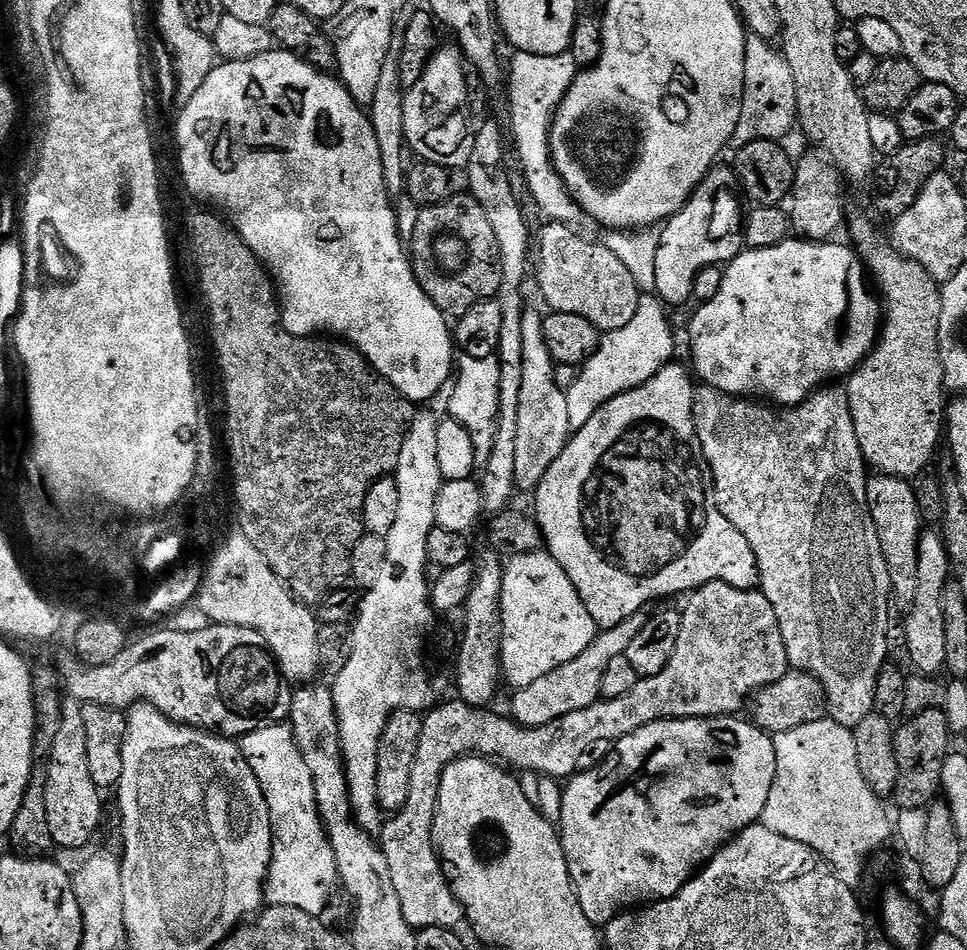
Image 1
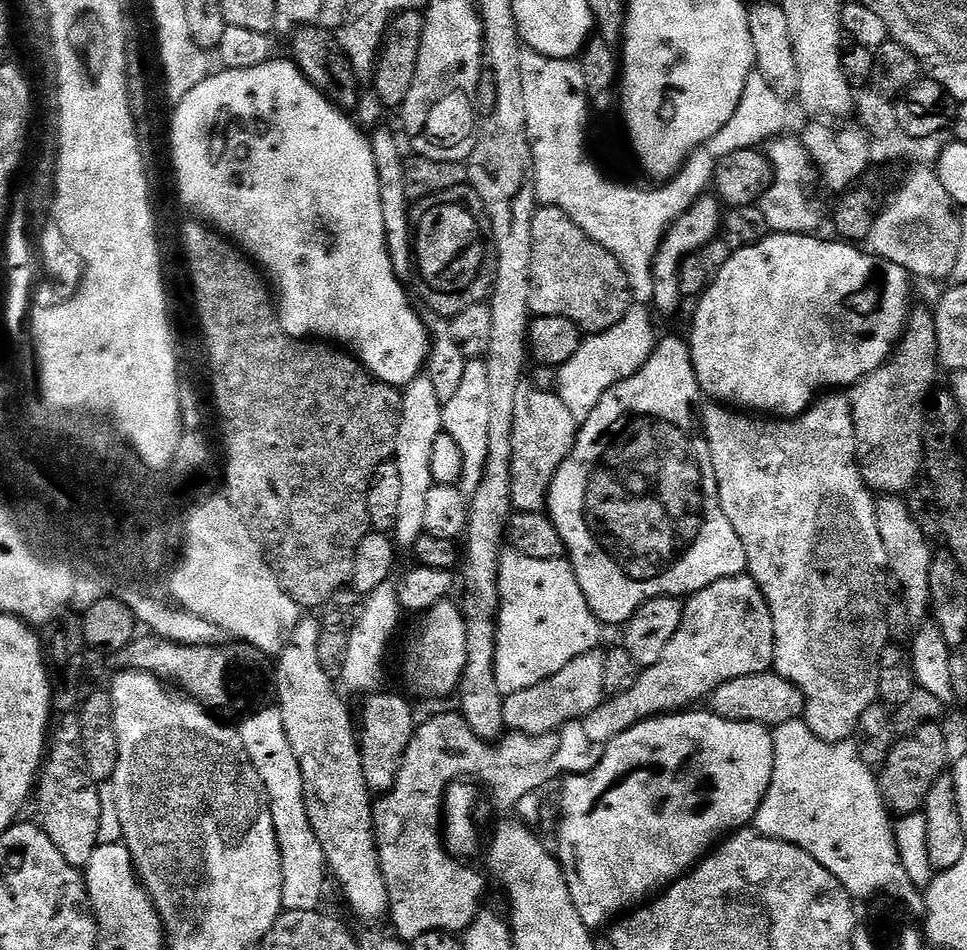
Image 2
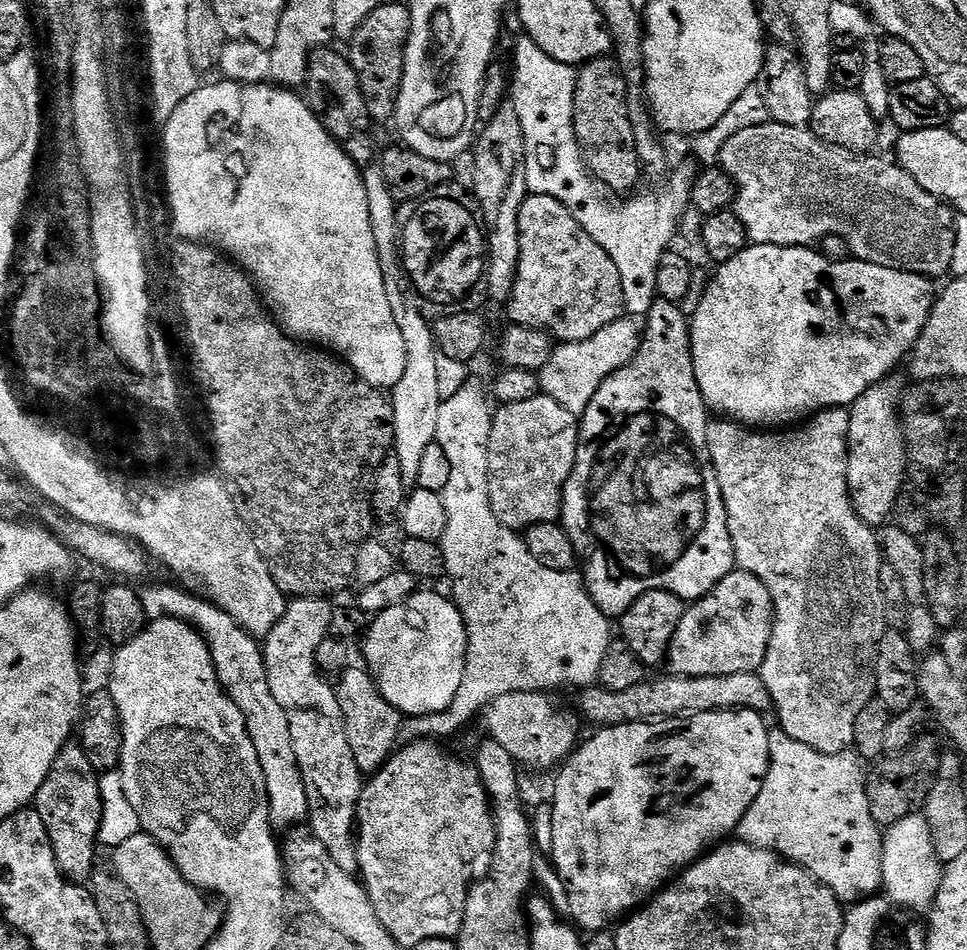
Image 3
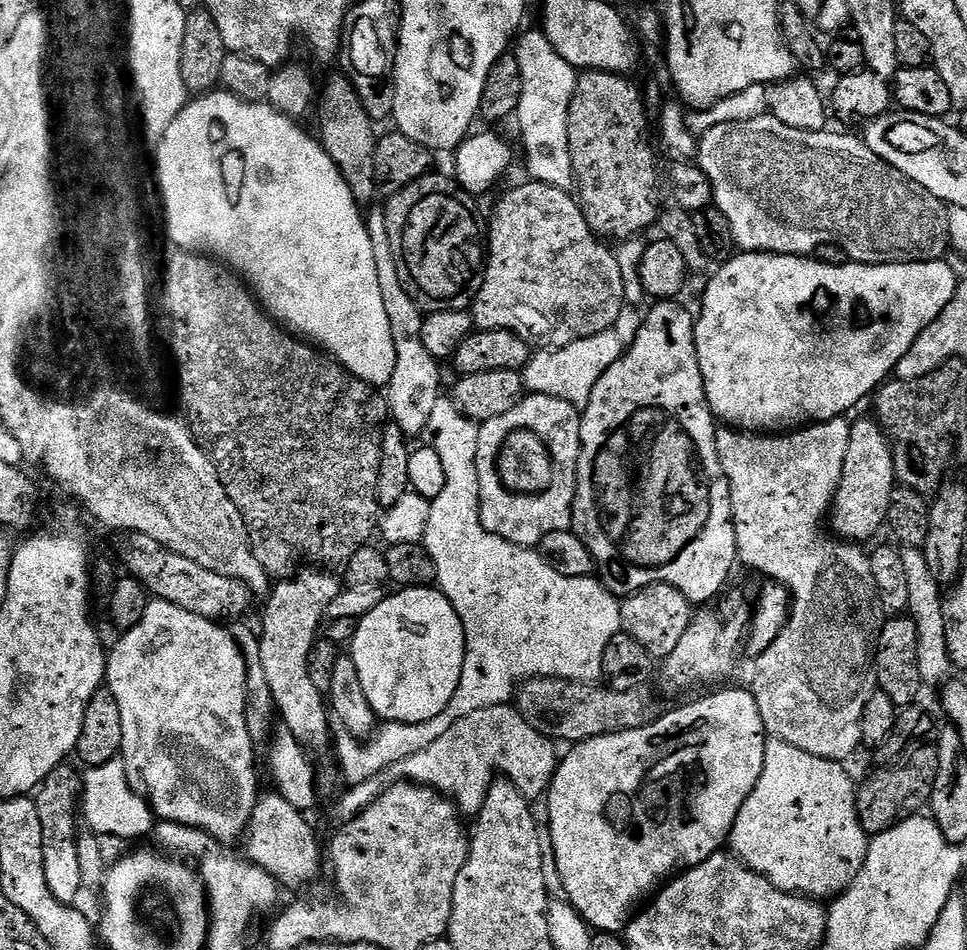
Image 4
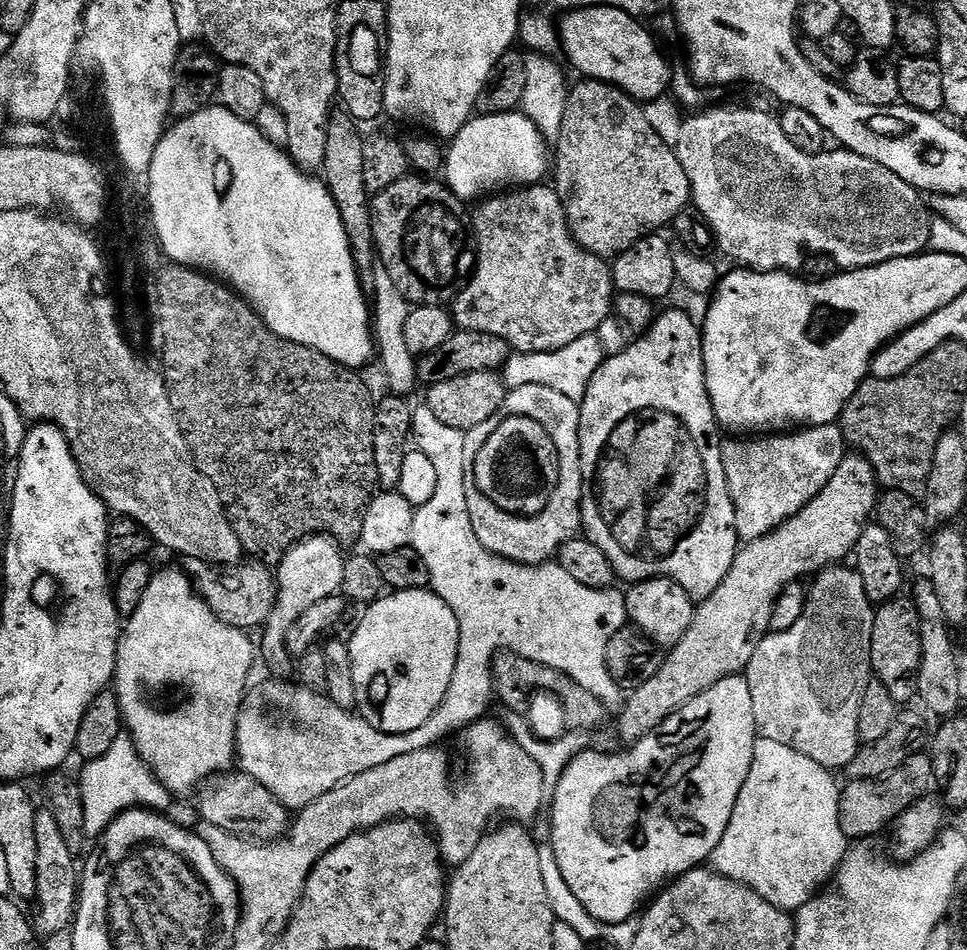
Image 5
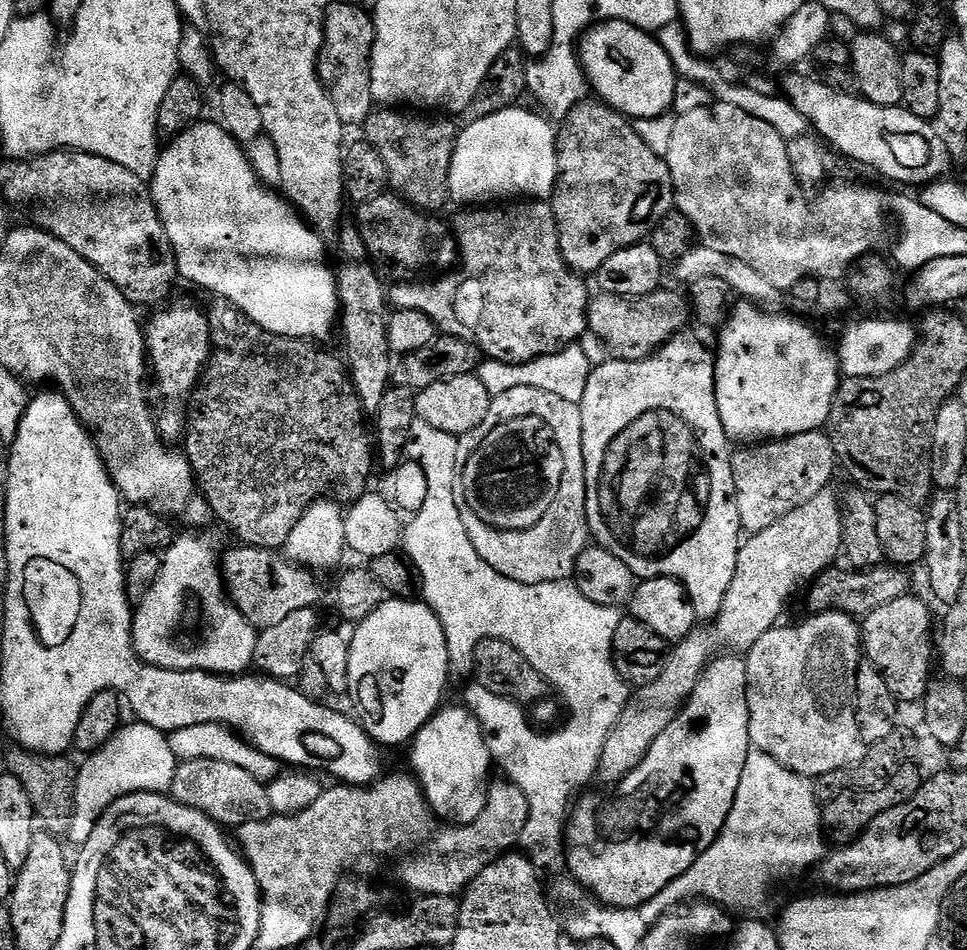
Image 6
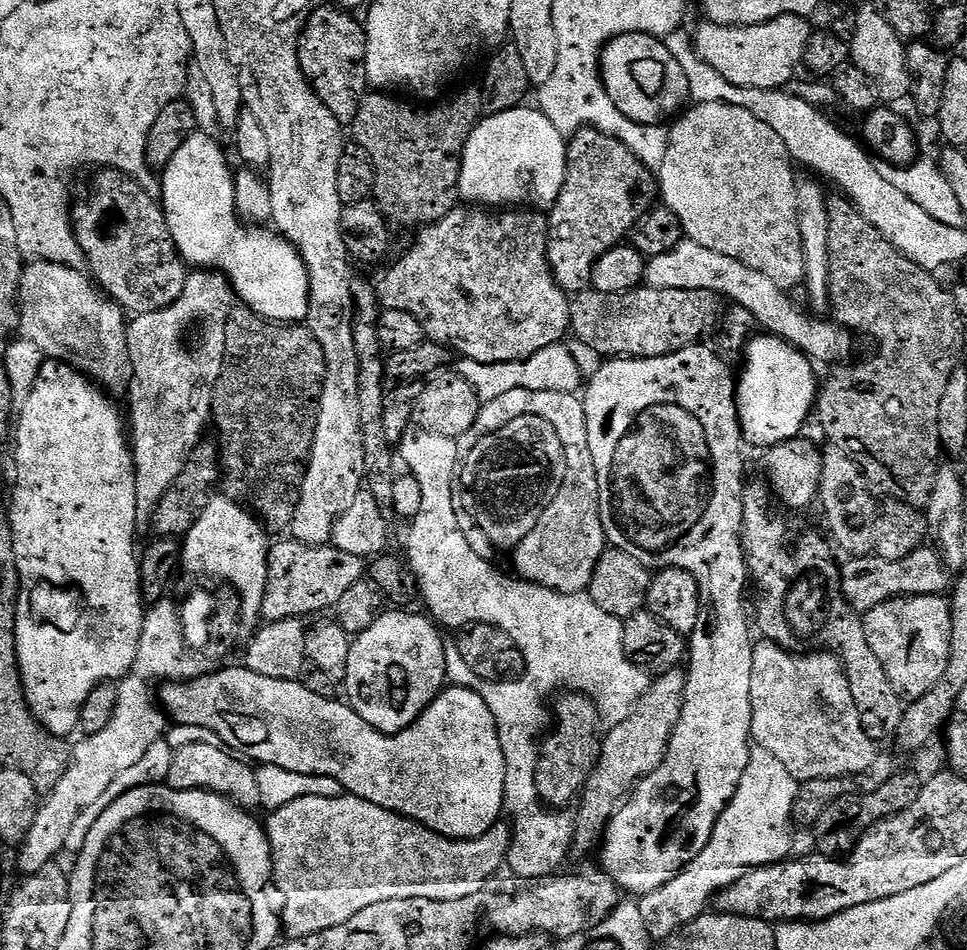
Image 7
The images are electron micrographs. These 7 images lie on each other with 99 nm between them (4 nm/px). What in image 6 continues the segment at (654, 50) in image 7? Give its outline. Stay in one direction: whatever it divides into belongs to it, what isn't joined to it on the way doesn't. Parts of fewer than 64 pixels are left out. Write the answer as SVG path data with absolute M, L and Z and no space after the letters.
M601 20L580 37L578 51L580 64L584 67L584 75L588 77L591 91L605 104L609 104L615 112L621 112L633 121L659 120L672 108L678 75L670 55L662 48L653 33L644 32L625 20Z

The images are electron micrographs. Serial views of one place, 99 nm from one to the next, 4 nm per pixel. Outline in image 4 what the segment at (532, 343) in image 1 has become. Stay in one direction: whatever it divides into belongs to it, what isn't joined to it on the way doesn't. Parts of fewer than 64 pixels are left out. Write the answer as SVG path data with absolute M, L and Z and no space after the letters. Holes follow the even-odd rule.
M525 395L512 410L490 418L478 427L478 494L480 495L480 521L490 534L506 538L523 548L535 549L554 530L572 527L572 507L578 482L578 462L582 450L582 412L579 407L553 396ZM515 432L533 432L548 448L552 459L552 481L544 492L536 496L519 496L509 492L500 482L500 447Z

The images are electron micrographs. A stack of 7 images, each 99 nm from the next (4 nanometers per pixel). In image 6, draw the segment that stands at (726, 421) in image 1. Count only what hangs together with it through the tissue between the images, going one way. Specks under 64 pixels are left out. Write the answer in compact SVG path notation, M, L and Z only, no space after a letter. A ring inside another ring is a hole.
M827 431L807 432L787 436L784 440L760 442L733 451L732 473L736 500L743 512L745 525L756 524L757 529L778 522L791 508L802 506L833 482L838 457ZM817 612L807 617L809 620L801 622L797 628L784 628L777 626L771 628L748 653L748 713L750 714L750 738L751 747L758 752L765 752L774 757L782 766L789 768L800 776L815 778L822 774L830 774L830 770L849 768L851 764L857 764L863 758L866 745L862 734L858 730L858 718L856 717L856 687L858 686L858 670L862 663L862 628L857 617L848 616L845 612Z

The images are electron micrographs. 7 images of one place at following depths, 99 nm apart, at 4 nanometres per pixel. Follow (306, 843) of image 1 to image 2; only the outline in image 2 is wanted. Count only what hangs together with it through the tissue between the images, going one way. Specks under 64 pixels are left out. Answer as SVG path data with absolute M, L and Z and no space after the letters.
M276 706L261 708L258 714L243 717L243 724L242 735L246 754L254 770L258 770L258 778L262 778L264 789L268 791L268 801L272 804L276 841L282 858L284 907L289 912L315 912L321 907L324 875L327 877L330 869L324 860L322 846L310 826L310 818L306 814L302 770L298 766L298 758L294 758L294 750L290 750L290 738L286 738L286 730L282 726L282 714Z

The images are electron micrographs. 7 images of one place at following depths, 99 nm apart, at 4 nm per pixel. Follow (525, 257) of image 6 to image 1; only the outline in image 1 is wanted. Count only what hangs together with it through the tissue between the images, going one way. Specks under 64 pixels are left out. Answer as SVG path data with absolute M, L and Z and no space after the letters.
M551 222L543 225L545 228L540 232L540 249L534 252L534 280L544 295L547 306L553 312L562 314L578 314L578 318L586 318L601 333L607 334L614 330L622 330L630 318L638 310L638 302L641 298L640 287L634 282L634 274L622 266L622 262L602 242L596 244L587 235L570 230L561 224Z

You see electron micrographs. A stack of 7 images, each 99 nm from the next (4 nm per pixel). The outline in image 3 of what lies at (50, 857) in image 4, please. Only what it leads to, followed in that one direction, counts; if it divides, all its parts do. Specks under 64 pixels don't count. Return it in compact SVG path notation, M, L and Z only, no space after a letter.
M79 743L65 744L58 758L54 758L54 766L50 766L50 774L46 774L46 782L42 782L38 790L34 807L46 826L46 834L61 872L73 882L91 881L98 867L96 848L102 822L102 794L100 776L94 766L90 766Z

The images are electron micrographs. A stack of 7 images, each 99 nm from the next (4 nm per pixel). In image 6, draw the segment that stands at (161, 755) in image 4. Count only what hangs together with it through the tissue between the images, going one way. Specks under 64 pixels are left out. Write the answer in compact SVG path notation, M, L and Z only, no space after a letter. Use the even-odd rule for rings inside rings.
M177 535L172 543L163 549L154 586L150 586L146 598L142 598L142 602L135 605L132 613L132 641L141 660L146 664L179 672L198 671L212 672L216 676L238 676L247 673L253 667L257 635L257 628L228 599L222 575L222 560L218 554L216 557L211 542L203 540L200 536ZM188 596L197 596L200 599L200 608L204 611L205 622L208 623L208 633L205 634L204 641L192 649L176 644L176 631L184 620L184 603L187 602Z

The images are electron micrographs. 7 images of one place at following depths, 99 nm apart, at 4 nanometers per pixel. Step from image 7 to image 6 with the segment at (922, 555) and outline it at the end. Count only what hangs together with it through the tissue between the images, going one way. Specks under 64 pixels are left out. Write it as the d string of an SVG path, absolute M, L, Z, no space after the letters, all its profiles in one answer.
M887 562L874 568L853 570L847 566L827 568L821 576L811 581L808 592L808 612L845 612L848 616L863 618L870 615L878 606L886 606L886 602L894 602L894 598L902 598L913 591L912 580L905 569Z

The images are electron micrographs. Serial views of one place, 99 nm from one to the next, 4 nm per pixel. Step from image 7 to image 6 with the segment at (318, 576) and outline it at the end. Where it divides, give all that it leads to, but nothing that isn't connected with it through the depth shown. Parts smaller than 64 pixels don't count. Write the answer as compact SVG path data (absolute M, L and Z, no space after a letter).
M237 546L222 558L222 575L228 599L257 630L277 626L290 614L315 609L320 600L317 573L292 563L283 551Z

